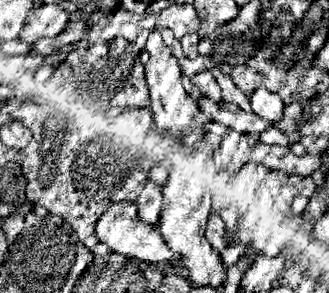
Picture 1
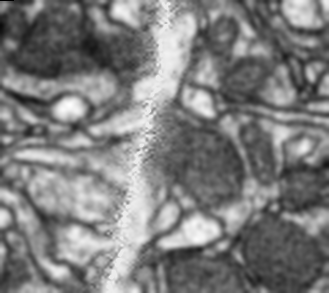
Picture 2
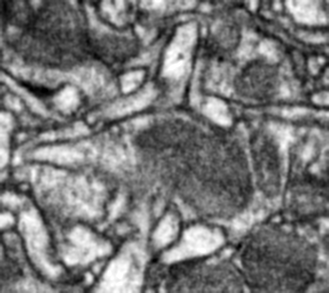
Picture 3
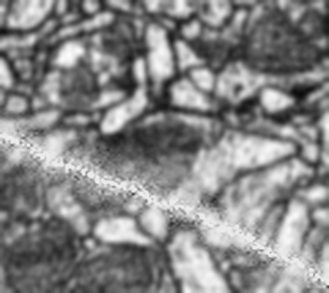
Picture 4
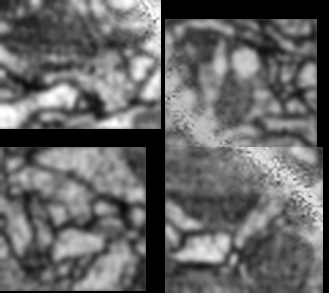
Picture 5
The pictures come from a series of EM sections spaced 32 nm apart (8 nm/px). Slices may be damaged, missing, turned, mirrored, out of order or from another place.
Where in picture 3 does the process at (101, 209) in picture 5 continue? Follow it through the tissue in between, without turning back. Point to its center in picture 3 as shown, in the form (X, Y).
(118, 206)

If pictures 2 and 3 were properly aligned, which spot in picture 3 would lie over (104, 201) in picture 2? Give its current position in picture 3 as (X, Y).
(103, 191)

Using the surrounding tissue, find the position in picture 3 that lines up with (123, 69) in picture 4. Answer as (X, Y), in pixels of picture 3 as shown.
(217, 64)

